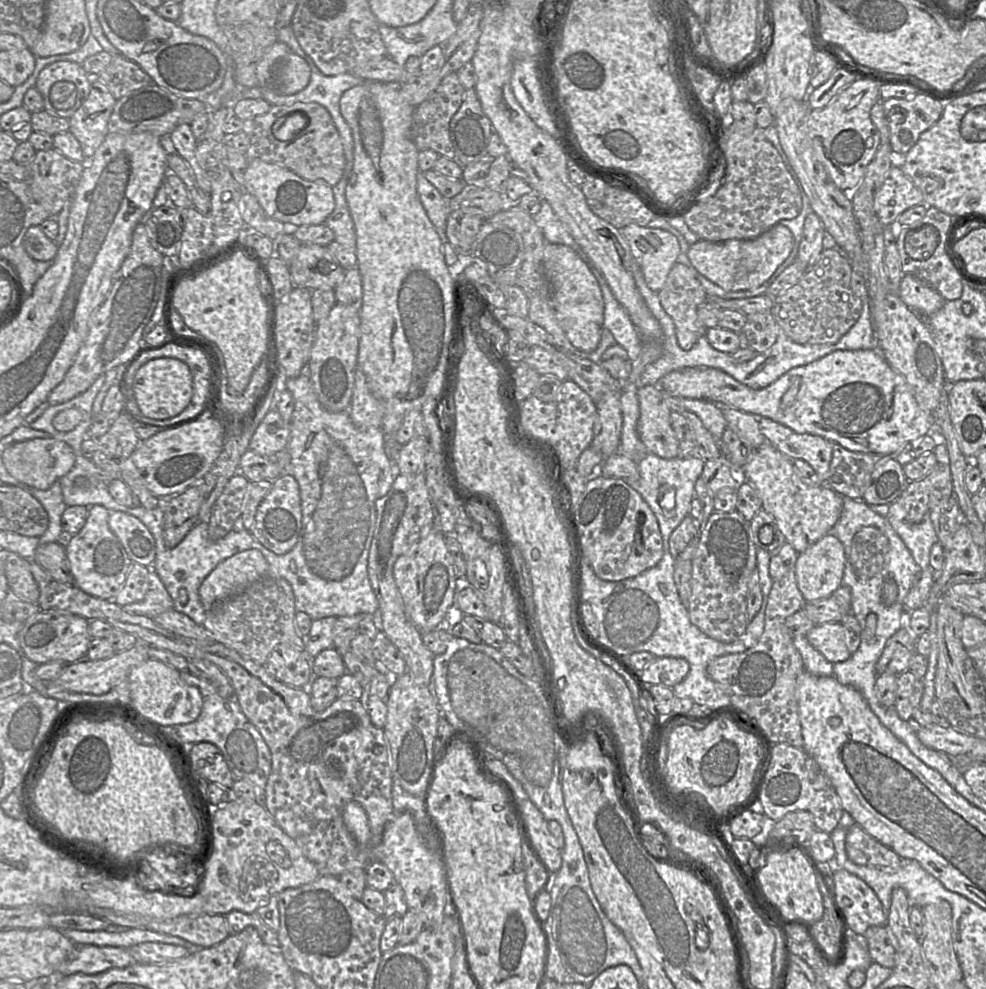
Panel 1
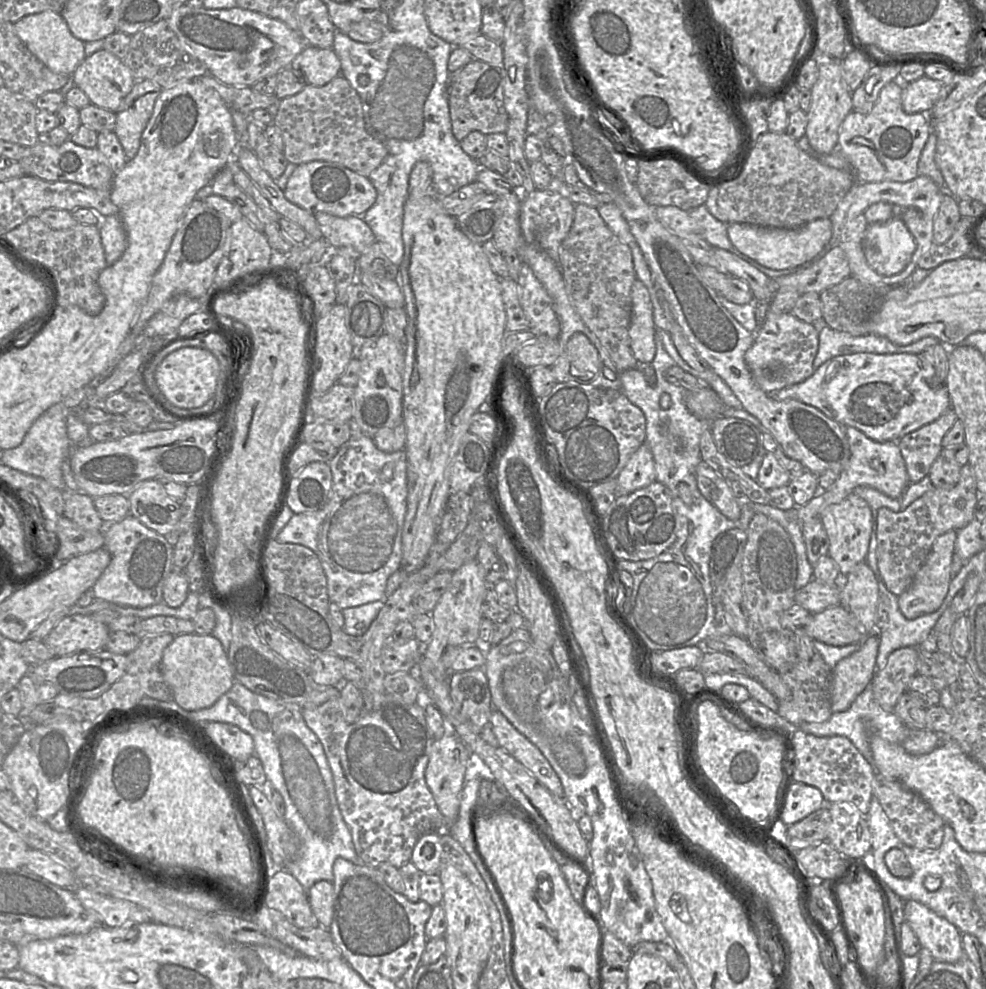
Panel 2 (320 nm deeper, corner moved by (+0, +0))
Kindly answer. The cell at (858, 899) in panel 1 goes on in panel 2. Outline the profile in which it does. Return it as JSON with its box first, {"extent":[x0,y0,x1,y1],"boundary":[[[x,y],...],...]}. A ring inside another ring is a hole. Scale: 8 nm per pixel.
{"extent":[904,901,963,963],"boundary":[[[917,901],[904,902],[904,919],[918,938],[922,950],[930,953],[935,962],[955,963],[963,958],[962,933],[945,918]]]}

